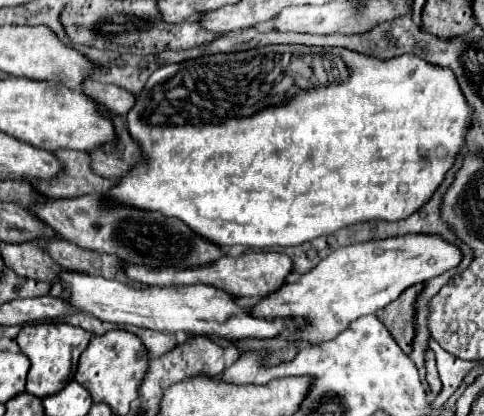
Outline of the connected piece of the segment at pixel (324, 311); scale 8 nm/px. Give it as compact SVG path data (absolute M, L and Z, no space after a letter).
M402 235L340 247L322 259L314 269L306 271L296 283L286 283L278 291L262 297L250 311L250 315L258 319L302 317L306 319L306 327L300 327L298 331L286 329L276 339L236 341L240 355L262 353L264 367L292 361L298 353L296 341L306 341L310 345L332 341L336 335L346 331L354 319L384 309L410 285L428 281L452 267L458 267L460 259L460 251L438 235Z

